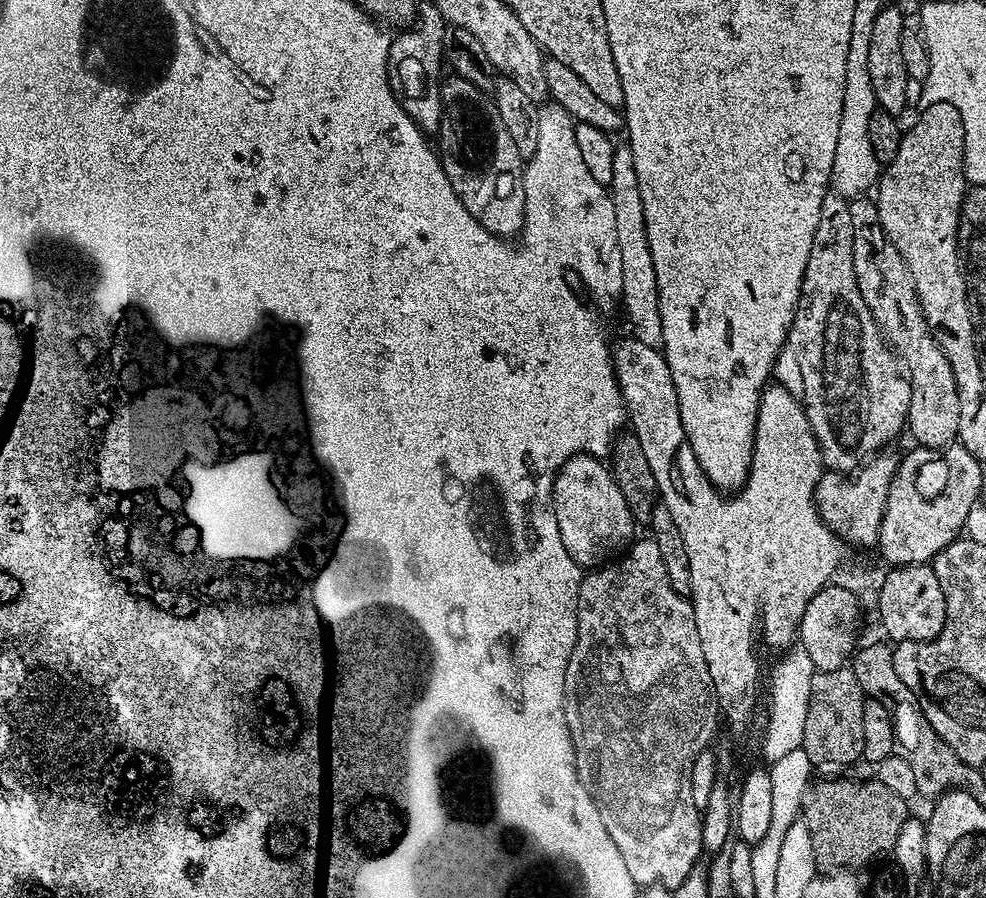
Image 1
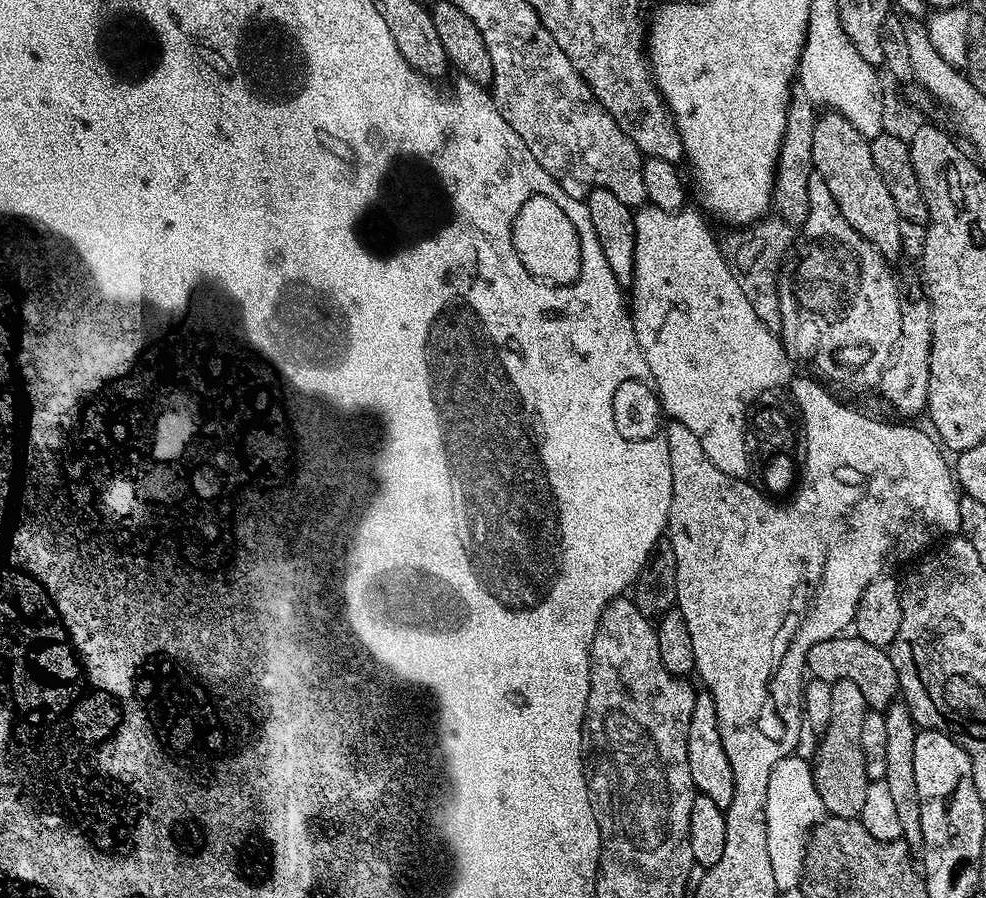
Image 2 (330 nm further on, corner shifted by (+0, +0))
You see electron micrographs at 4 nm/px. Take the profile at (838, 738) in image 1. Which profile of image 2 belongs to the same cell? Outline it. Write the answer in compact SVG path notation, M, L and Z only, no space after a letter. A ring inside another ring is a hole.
M839 680L831 685L829 722L819 733L816 760L811 761L814 786L828 816L854 820L862 814L869 783L866 758L862 758L862 718L866 718L869 710L862 690L854 682Z

